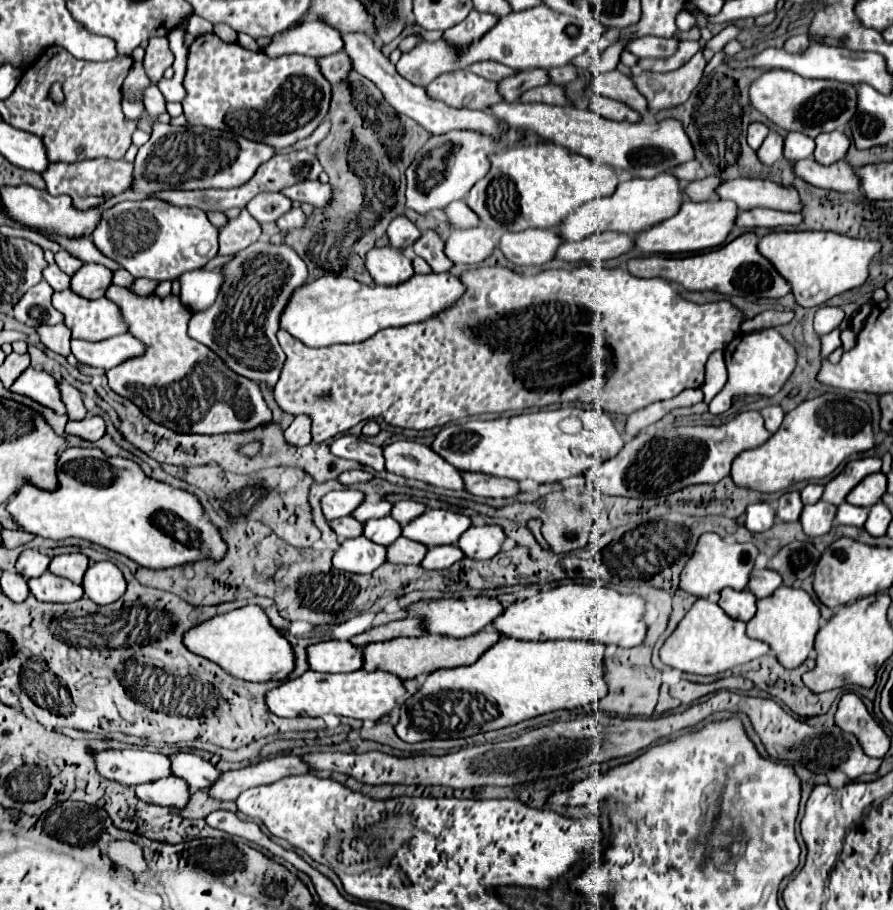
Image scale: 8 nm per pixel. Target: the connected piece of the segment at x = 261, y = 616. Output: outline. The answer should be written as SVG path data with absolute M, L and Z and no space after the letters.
M256 604L232 610L228 614L214 616L204 624L192 628L192 632L184 634L184 644L198 652L200 656L216 662L234 678L250 680L250 682L268 682L268 680L286 680L296 664L294 650L284 634L270 624L270 618Z

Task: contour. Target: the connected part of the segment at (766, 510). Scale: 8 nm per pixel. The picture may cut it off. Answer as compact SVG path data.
M754 502L746 508L746 528L750 532L764 532L772 528L776 512L766 502Z

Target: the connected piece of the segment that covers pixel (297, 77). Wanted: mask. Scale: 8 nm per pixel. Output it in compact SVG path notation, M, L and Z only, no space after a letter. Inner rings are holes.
M202 34L190 44L184 88L188 96L182 106L190 124L234 132L256 142L272 144L276 150L294 146L296 142L308 138L316 130L316 123L321 123L328 114L332 100L332 84L324 78L314 58L300 54L270 58L264 52L248 52L240 44L224 44L216 38L216 34Z

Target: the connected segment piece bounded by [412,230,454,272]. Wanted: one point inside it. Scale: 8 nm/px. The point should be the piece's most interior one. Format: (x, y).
(430, 246)

